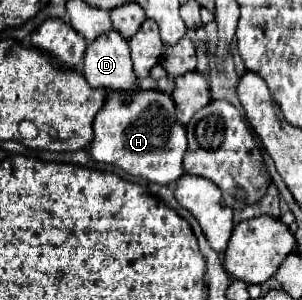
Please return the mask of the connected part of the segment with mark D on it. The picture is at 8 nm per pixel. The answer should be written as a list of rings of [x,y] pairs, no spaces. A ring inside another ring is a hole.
[[[117,30],[99,34],[93,42],[89,42],[83,58],[83,74],[93,88],[123,92],[137,88],[127,40]]]

